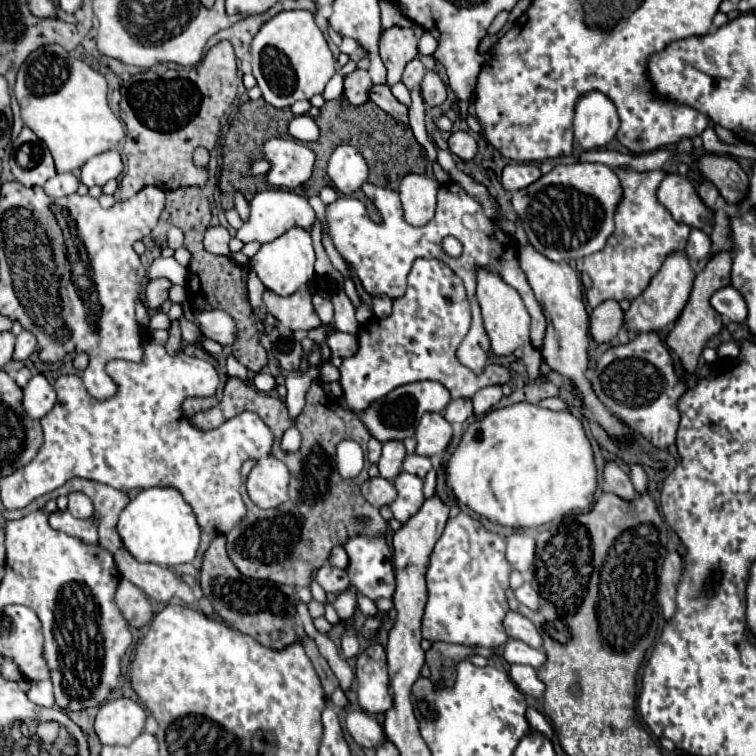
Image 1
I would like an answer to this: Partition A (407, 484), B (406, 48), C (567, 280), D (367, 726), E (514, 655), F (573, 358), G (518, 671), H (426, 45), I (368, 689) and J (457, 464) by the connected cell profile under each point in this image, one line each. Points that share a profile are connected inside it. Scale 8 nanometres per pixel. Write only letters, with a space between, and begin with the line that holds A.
A
B
C F
D
E
G
H
I
J

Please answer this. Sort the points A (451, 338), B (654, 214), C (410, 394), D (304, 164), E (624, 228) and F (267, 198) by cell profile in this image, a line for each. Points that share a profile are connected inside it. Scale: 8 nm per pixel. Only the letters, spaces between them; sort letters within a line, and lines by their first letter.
A
B E
C
D
F

